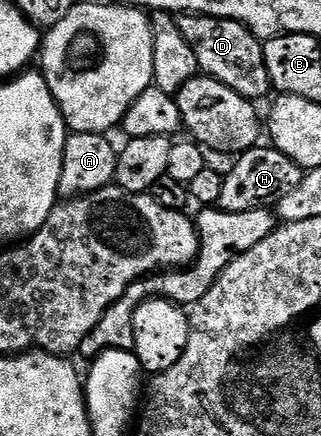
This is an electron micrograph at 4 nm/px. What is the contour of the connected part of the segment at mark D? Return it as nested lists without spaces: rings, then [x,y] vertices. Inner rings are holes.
[[[176,16],[178,30],[182,30],[182,38],[190,42],[190,50],[194,50],[194,58],[198,58],[198,69],[203,75],[222,82],[222,86],[230,86],[238,94],[253,102],[260,102],[272,83],[266,70],[264,46],[245,24],[233,20],[223,20],[213,16]]]

